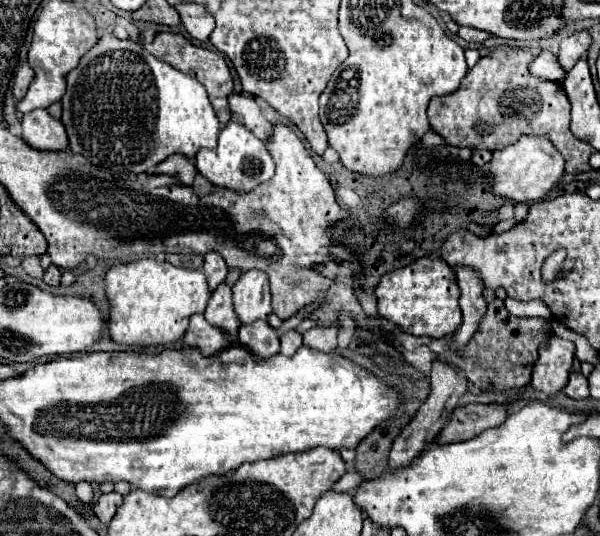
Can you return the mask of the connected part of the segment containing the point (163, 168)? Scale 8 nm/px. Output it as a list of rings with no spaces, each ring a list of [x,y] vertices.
[[[172,154],[172,156],[168,156],[164,162],[160,162],[156,166],[156,174],[168,174],[168,176],[174,176],[180,182],[192,186],[194,176],[196,176],[196,166],[186,156]]]

